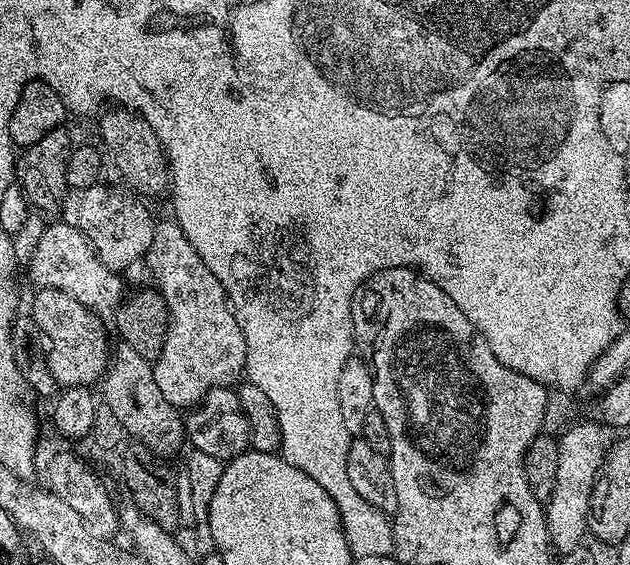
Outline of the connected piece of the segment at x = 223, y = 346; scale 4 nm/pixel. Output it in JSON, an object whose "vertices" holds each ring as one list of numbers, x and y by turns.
{"vertices":[[175,220,158,221,154,225,153,243,147,255,148,262,149,270,157,281,154,282,156,289,161,291,169,309,169,325,165,327,165,339,159,356,153,362,155,384,159,384,159,392,163,392,163,397,172,406,193,408,200,403,208,390,214,390,216,386,232,387,242,377,247,356,243,332,235,320,233,305,229,303,223,284,215,280,215,272,211,272,207,264,203,264,199,252,191,248,187,236,183,236,183,228,179,228]]}

